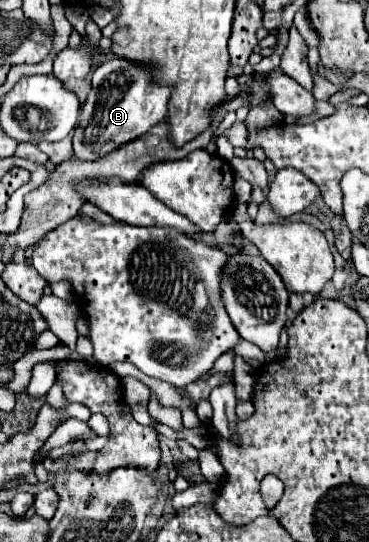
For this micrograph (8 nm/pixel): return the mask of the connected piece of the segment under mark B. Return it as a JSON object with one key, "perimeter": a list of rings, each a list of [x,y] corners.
{"perimeter":[[[120,57],[108,59],[92,75],[92,89],[84,101],[78,129],[72,137],[74,155],[82,161],[96,161],[120,145],[142,137],[166,117],[170,93],[172,87],[152,83],[150,71],[146,67]]]}

